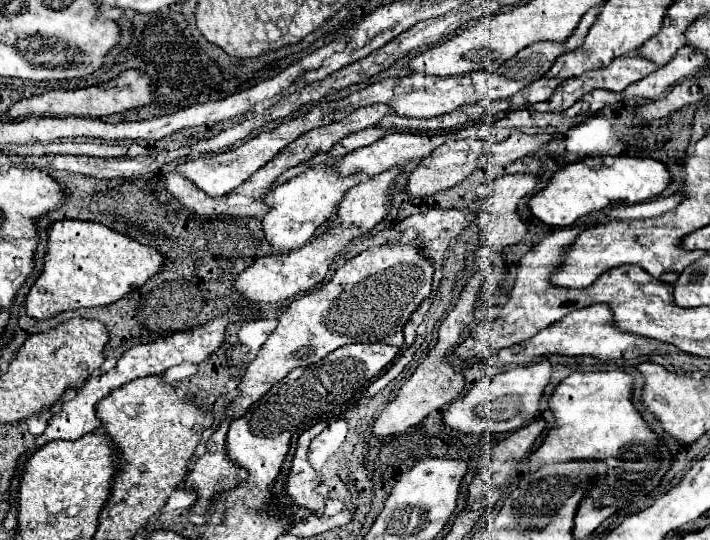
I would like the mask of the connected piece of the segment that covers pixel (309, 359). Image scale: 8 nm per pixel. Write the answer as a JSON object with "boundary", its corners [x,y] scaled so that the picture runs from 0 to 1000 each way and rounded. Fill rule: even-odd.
{"boundary":[[[582,444],[573,452],[551,448],[520,459],[489,481],[461,526],[413,556],[393,585],[393,604],[379,619],[365,659],[351,674],[337,711],[339,733],[328,741],[334,756],[323,756],[323,785],[339,774],[351,752],[373,733],[385,711],[399,704],[407,685],[444,674],[486,637],[542,633],[565,641],[576,585],[607,544],[610,500],[610,485]]]}

